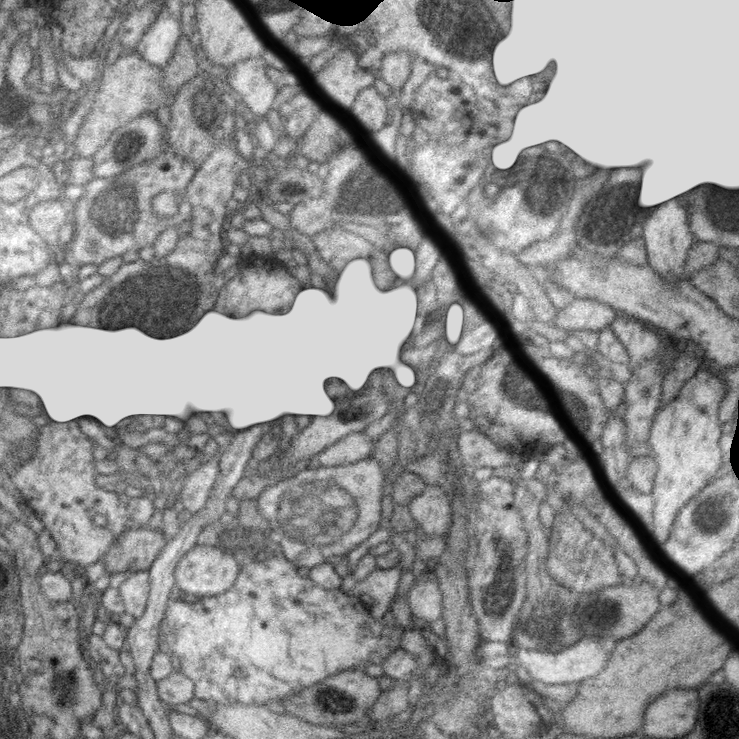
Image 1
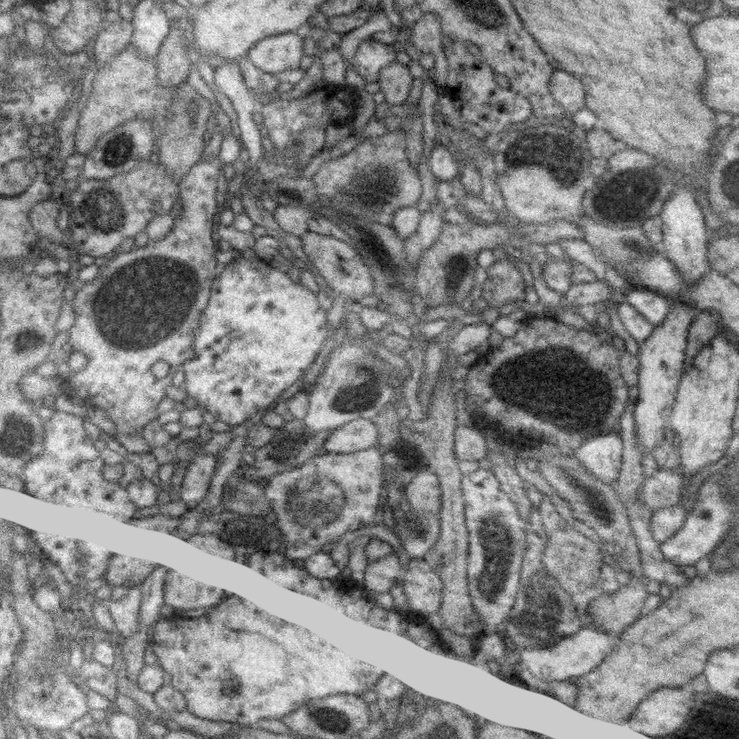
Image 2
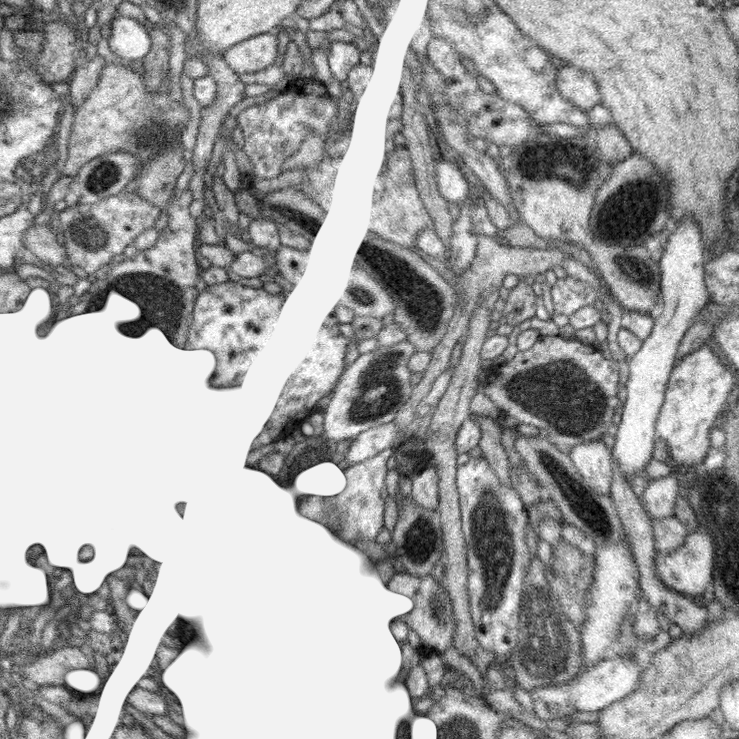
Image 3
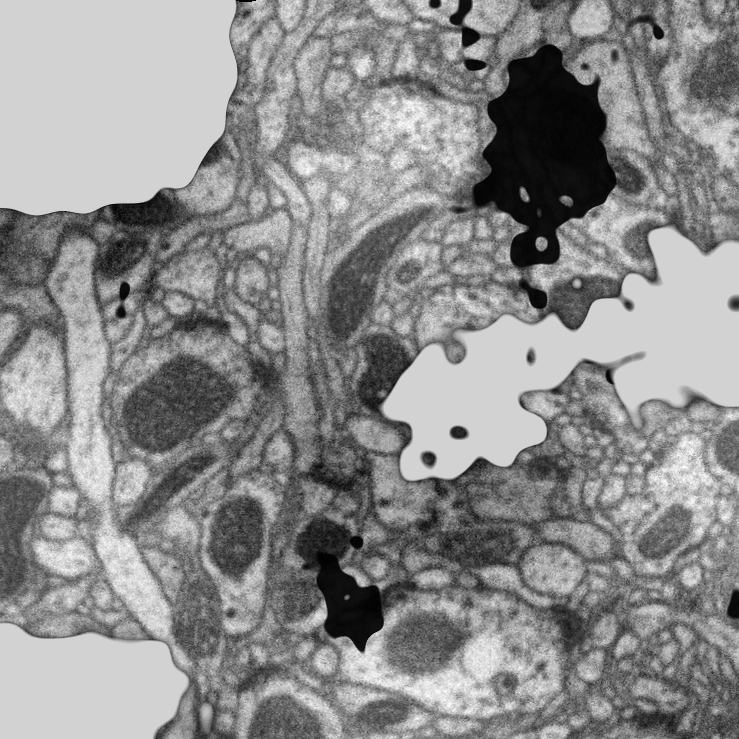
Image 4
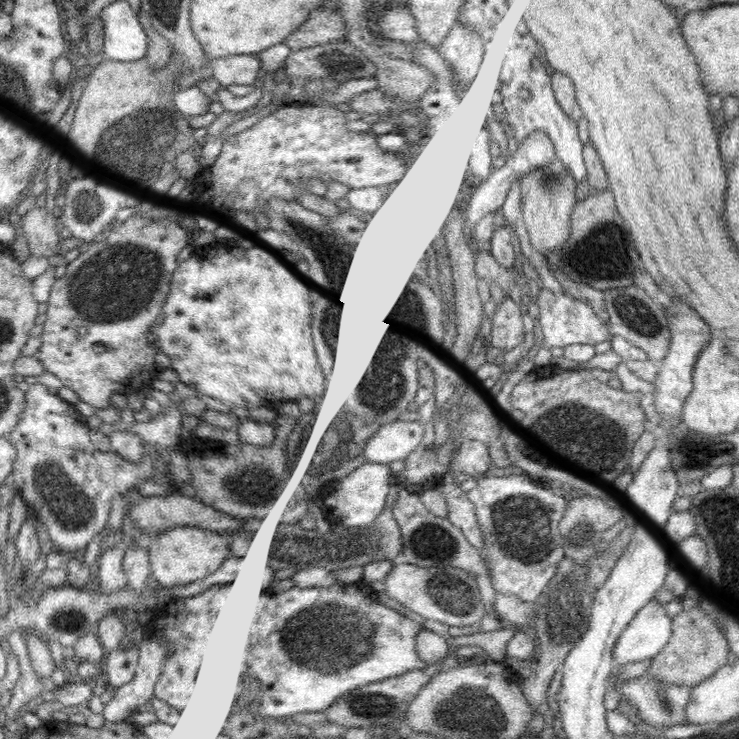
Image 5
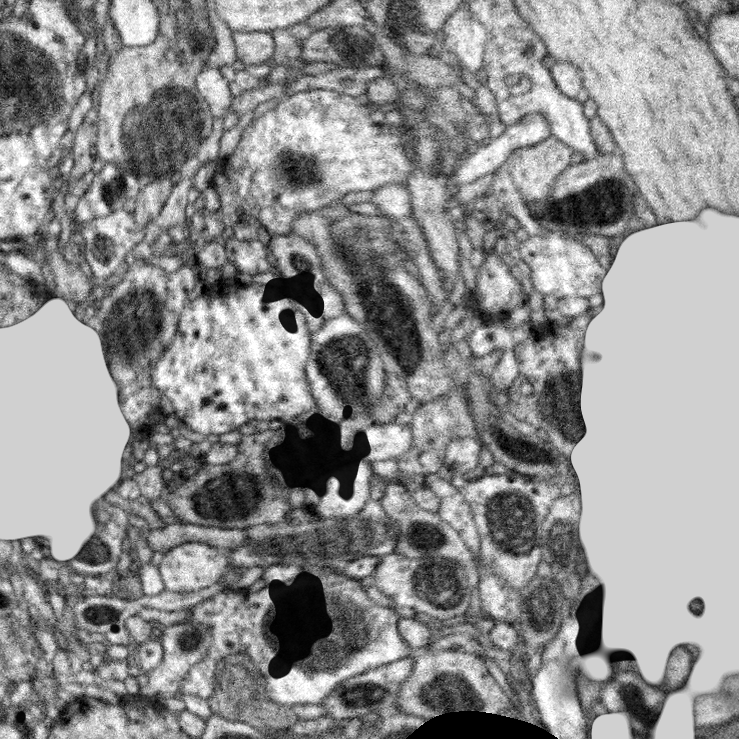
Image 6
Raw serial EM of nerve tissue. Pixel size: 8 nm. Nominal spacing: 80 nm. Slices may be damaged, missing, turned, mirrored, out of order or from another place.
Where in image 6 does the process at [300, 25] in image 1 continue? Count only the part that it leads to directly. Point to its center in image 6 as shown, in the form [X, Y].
[346, 12]

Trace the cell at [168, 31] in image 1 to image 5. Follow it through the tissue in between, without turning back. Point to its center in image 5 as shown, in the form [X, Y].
[125, 36]

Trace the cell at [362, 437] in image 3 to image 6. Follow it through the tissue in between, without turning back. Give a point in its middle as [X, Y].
[383, 442]

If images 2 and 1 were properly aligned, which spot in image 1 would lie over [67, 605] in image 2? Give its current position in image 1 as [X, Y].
[76, 588]

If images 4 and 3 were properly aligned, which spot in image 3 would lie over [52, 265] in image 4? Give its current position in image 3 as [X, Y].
[704, 280]

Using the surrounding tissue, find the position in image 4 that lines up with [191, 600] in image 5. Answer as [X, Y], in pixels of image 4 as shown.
[535, 610]

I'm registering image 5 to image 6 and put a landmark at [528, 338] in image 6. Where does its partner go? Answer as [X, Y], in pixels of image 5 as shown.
[528, 379]

